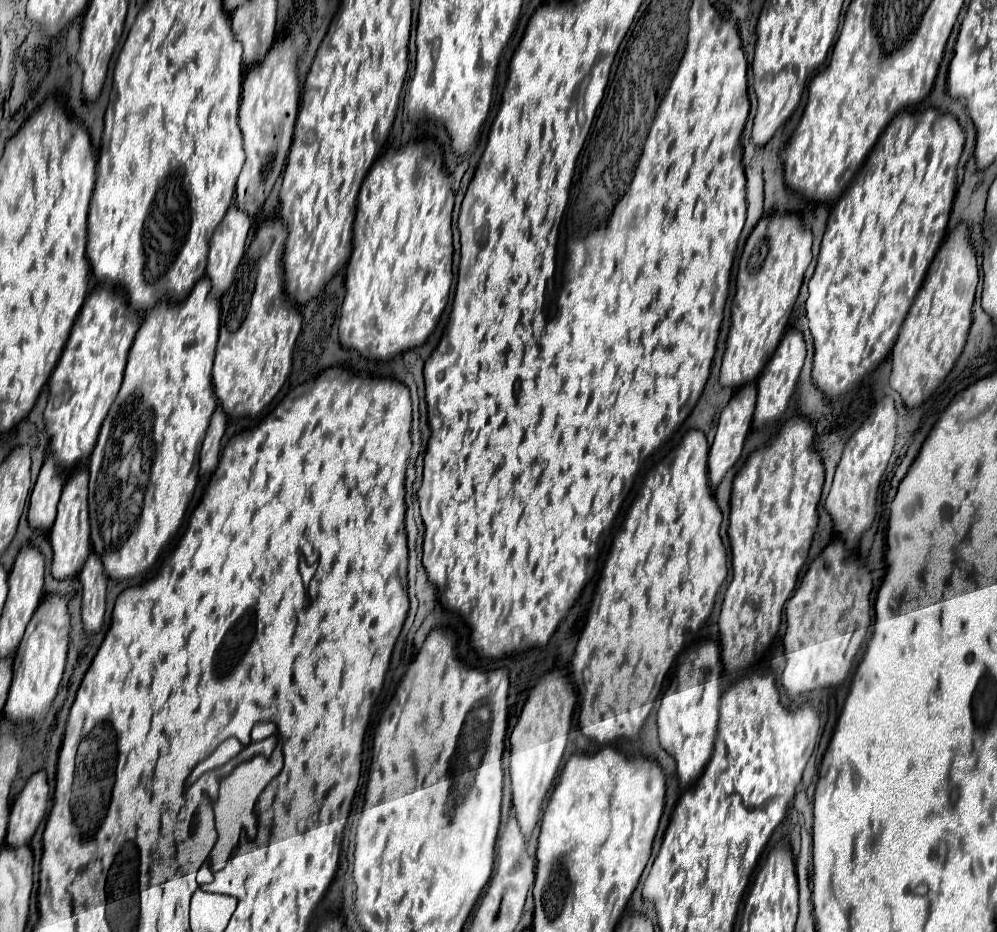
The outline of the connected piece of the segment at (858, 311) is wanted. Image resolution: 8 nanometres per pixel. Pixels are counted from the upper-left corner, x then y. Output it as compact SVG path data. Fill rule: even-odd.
M908 111L898 113L878 137L866 163L850 183L848 195L852 213L840 213L840 217L838 213L832 213L822 239L816 271L808 283L810 295L806 301L806 317L814 339L812 379L826 397L836 399L844 395L858 379L874 371L894 347L900 325L944 239L956 193L956 165L962 155L962 147L964 129L958 125L954 115L940 115L938 111L922 117ZM922 119L926 121L926 127L920 127Z

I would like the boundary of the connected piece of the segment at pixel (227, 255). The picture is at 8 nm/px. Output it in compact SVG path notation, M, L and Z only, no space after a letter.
M232 203L210 239L206 275L210 277L216 295L222 295L234 279L236 267L244 255L250 223L250 217Z

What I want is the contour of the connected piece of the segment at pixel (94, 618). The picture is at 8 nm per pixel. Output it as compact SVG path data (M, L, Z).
M90 553L82 571L78 573L82 583L82 621L86 633L96 633L102 627L106 611L106 575L102 561L96 553Z

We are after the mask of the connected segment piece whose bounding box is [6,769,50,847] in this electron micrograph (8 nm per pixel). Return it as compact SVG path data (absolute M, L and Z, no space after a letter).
M36 771L16 797L12 809L10 809L10 823L8 823L8 835L6 845L20 847L28 845L36 827L40 825L42 817L46 815L48 805L48 781L46 771Z

